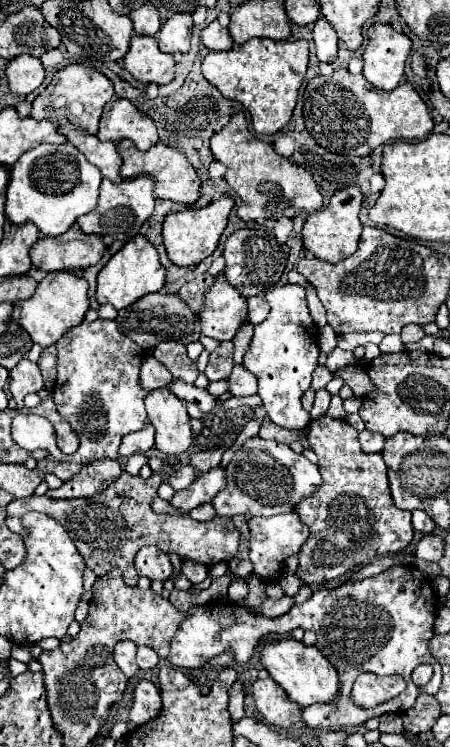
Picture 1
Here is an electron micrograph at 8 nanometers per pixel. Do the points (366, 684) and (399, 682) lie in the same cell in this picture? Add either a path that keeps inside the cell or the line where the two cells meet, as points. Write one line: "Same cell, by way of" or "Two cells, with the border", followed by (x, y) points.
Same cell, by way of (381, 681)

